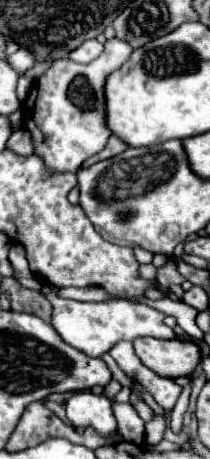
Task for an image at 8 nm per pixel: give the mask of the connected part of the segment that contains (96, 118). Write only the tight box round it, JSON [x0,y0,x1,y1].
[25,39,131,173]

